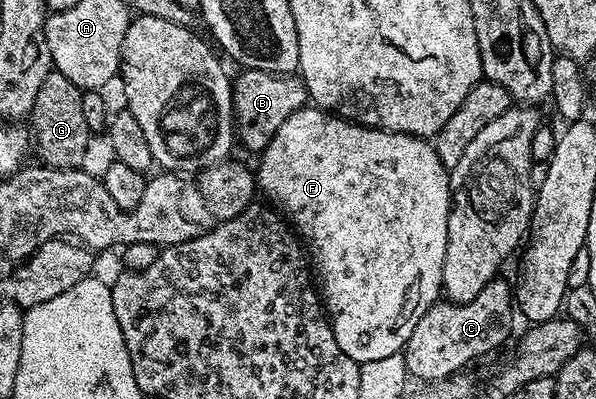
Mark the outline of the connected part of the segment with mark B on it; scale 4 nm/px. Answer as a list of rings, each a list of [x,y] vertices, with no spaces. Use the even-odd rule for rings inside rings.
[[[247,69],[239,72],[241,75],[235,76],[232,83],[232,114],[234,116],[234,131],[240,139],[255,153],[263,152],[264,147],[274,137],[274,133],[278,133],[278,129],[282,125],[282,121],[286,121],[286,117],[290,117],[294,112],[299,111],[301,107],[309,102],[308,90],[303,79],[299,74],[275,75],[274,73],[266,73],[265,71],[250,71]]]

